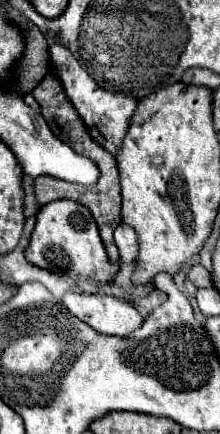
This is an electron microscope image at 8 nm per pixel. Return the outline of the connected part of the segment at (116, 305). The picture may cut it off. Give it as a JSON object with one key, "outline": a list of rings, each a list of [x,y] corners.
{"outline":[[[65,293],[63,305],[81,321],[91,325],[95,331],[105,335],[129,335],[141,327],[143,317],[137,309],[111,295],[87,295],[87,293]]]}

